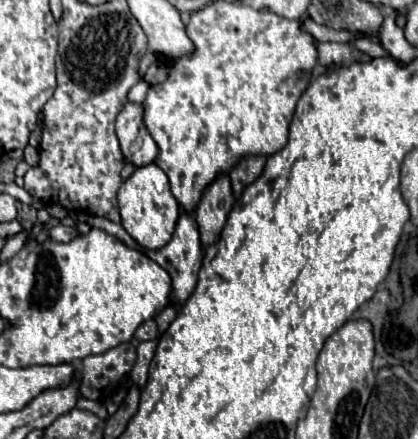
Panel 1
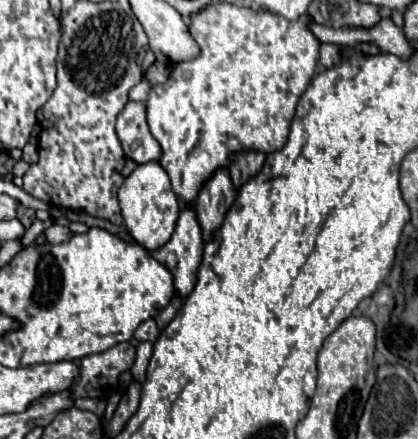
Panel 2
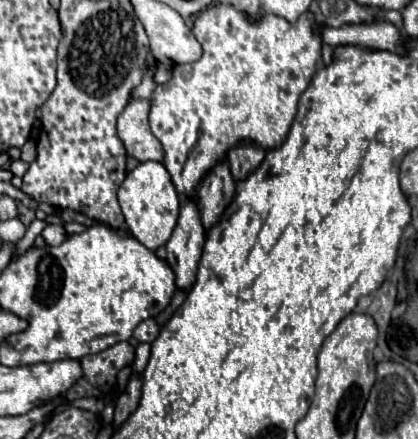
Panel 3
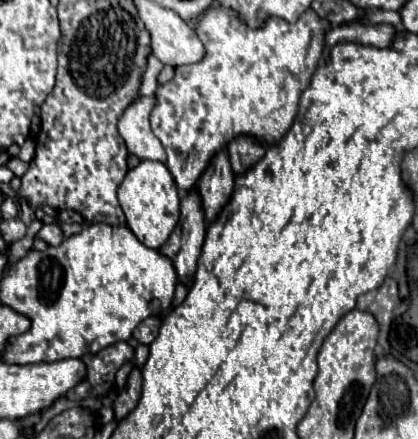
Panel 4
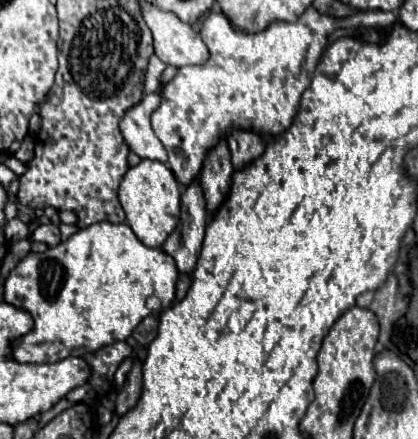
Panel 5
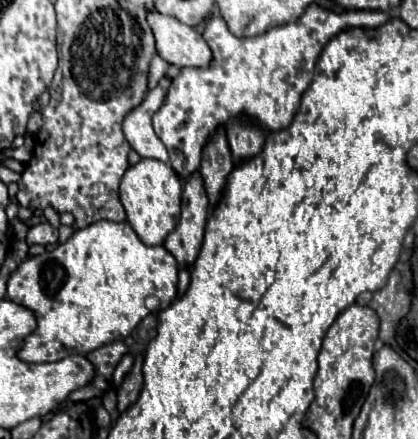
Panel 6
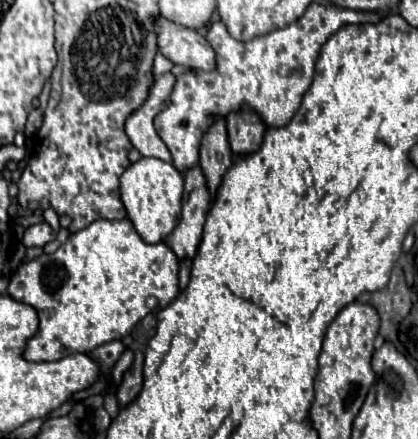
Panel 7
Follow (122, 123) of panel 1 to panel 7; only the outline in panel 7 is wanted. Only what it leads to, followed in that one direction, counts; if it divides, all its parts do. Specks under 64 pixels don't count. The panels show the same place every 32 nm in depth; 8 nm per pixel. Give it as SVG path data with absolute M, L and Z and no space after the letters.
M170 72L162 74L152 86L146 102L138 110L134 110L124 124L126 136L142 156L160 158L164 162L170 162L172 158L166 144L160 140L160 136L154 130L154 116L164 108L164 104L168 104L168 96L174 86L174 80L176 78Z

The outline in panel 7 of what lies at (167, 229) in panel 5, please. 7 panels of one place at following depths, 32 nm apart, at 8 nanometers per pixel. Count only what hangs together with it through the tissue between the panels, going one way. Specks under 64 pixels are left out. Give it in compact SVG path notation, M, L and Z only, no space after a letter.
M140 158L120 176L120 198L126 206L128 218L146 244L158 244L176 228L182 206L182 174L168 162L158 158Z

